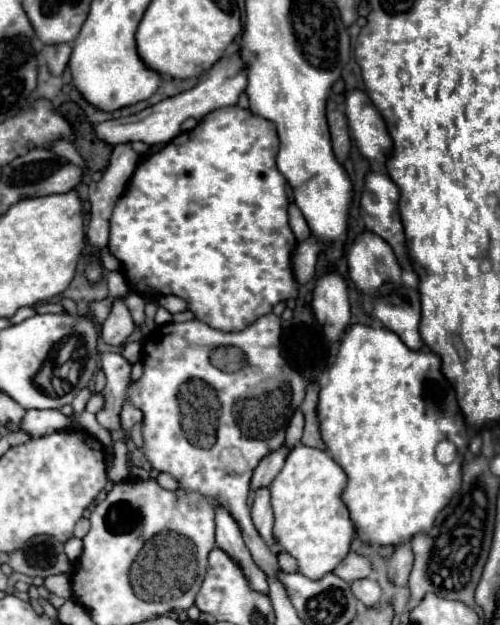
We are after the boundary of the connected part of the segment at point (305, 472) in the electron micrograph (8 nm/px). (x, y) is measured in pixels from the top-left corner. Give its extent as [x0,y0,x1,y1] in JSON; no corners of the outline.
[270,444,354,580]

